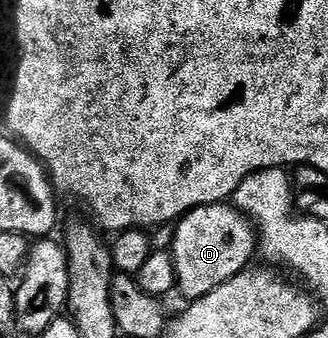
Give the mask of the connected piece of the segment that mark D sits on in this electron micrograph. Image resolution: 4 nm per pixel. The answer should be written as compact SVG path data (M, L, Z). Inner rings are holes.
M216 202L210 206L200 206L191 212L187 212L176 223L177 231L173 234L173 246L171 253L175 264L175 276L177 277L177 290L185 297L185 300L202 298L207 292L215 292L219 284L227 284L236 274L250 265L249 262L259 250L259 235L248 214L237 209L236 205Z

